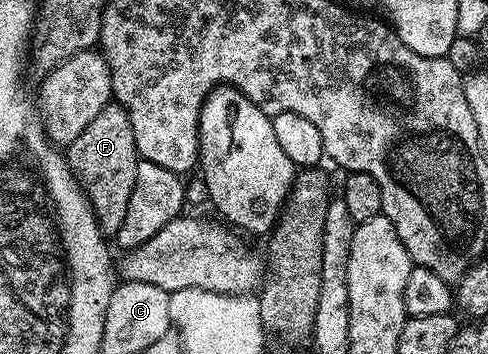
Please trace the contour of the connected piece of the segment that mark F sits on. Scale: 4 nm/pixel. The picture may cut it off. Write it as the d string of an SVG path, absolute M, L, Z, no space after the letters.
M111 102L104 110L100 110L100 114L96 114L96 118L92 118L92 122L88 122L88 126L84 126L80 135L68 145L68 159L84 187L94 215L98 217L102 235L107 238L117 237L120 222L124 222L124 214L128 214L128 198L132 198L132 186L136 186L136 166L140 159L136 142L132 138L132 122L126 109L117 102Z

